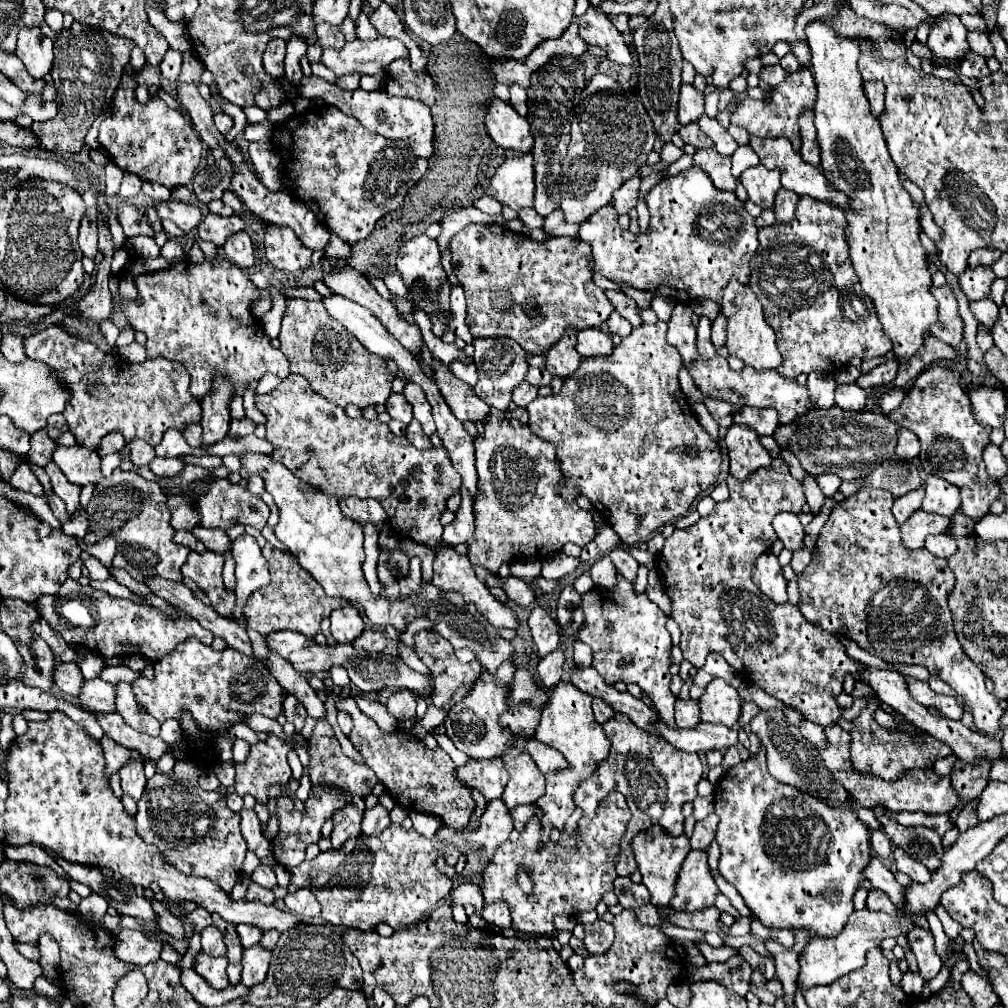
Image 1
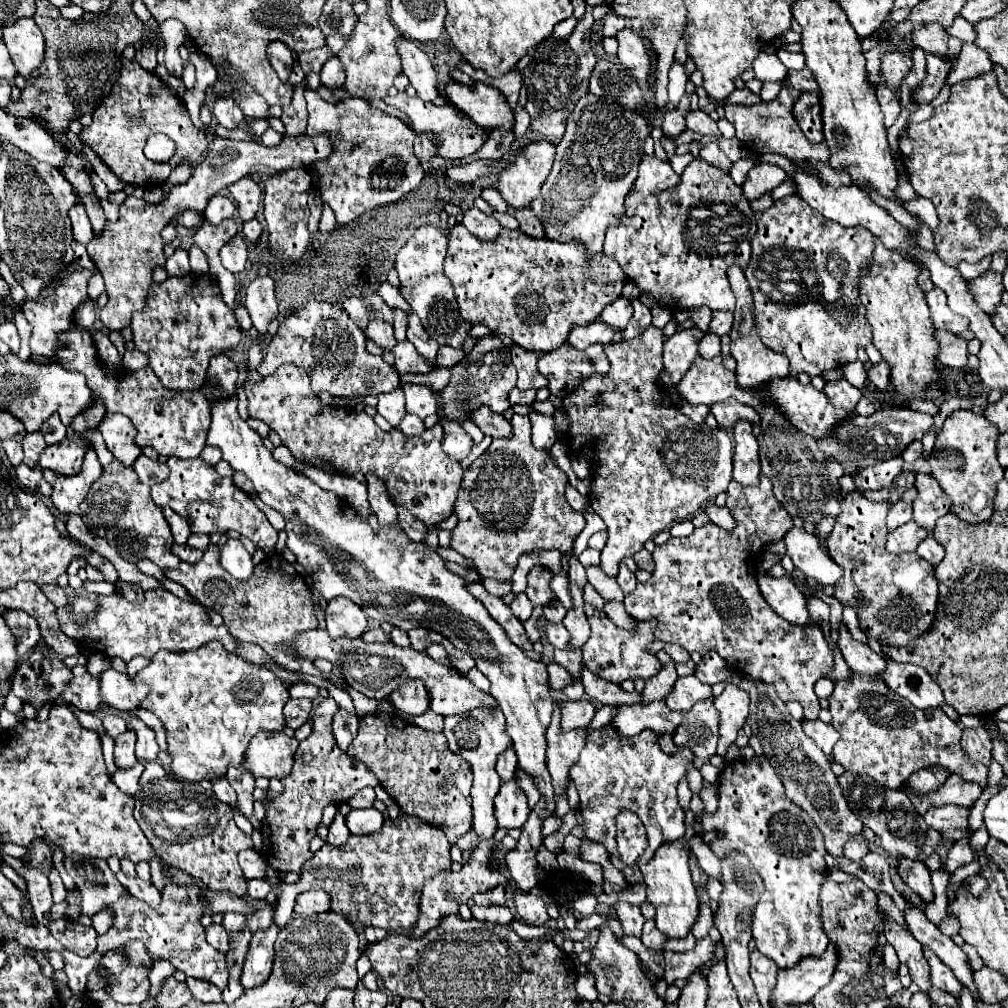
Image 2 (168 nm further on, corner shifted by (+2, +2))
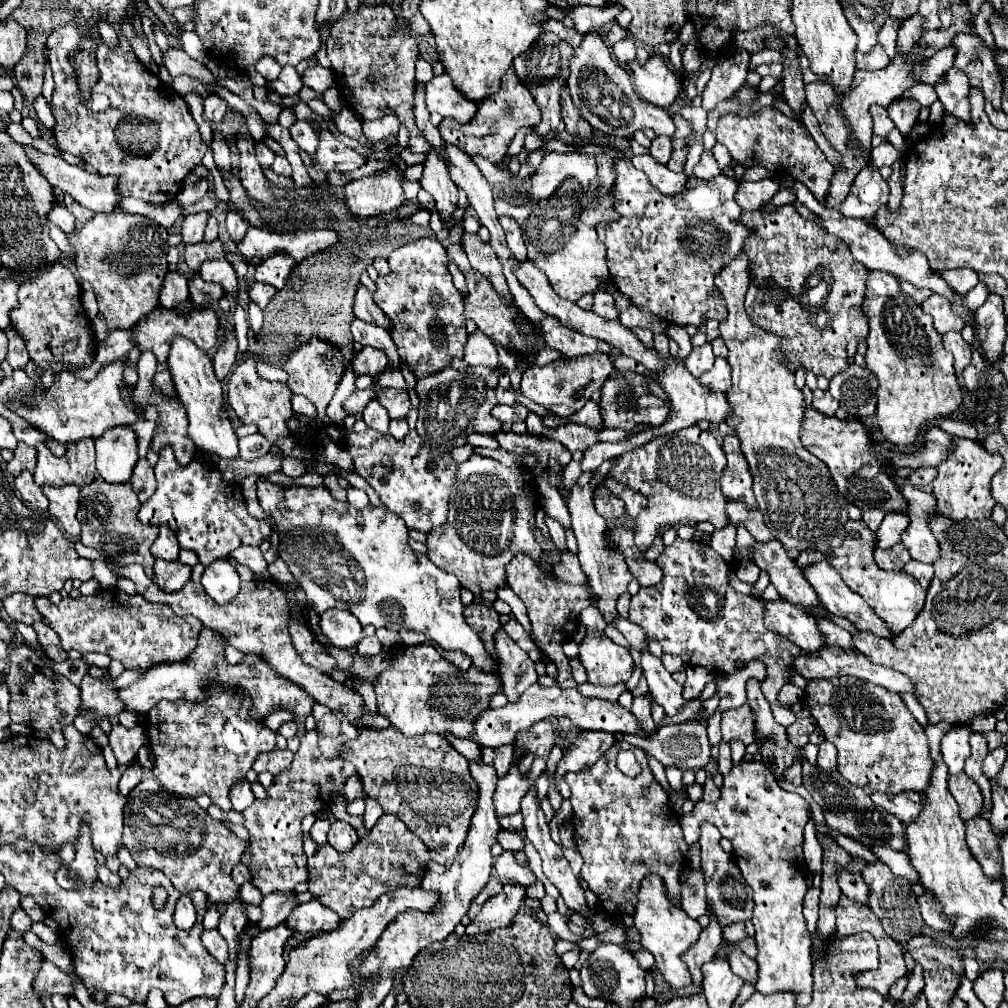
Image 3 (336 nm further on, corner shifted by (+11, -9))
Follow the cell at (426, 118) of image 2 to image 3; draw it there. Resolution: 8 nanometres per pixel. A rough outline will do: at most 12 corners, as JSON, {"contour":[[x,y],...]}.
{"contour":[[513,68],[501,90],[459,124],[445,118],[445,142],[501,162],[521,128],[541,110]]}

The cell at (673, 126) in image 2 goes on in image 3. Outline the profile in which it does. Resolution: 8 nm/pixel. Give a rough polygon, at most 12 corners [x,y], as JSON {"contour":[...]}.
{"contour":[[657,136],[649,152],[665,166],[673,152],[667,136]]}

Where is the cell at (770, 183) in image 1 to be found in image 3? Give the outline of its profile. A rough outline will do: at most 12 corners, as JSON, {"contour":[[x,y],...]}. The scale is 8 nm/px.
{"contour":[[771,178],[739,182],[737,204],[743,210],[763,208],[779,192]]}

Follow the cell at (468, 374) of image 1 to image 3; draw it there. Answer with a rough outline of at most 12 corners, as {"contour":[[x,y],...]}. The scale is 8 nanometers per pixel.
{"contour":[[355,390],[343,408],[355,416],[373,400],[373,390]]}

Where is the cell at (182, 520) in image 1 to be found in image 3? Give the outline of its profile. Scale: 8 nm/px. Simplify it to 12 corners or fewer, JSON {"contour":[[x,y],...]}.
{"contour":[[159,528],[151,546],[153,558],[173,562],[179,558],[173,530]]}

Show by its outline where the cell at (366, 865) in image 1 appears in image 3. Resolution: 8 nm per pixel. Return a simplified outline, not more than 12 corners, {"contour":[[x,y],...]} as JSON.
{"contour":[[381,816],[349,852],[309,858],[309,892],[349,918],[417,886],[429,850]]}

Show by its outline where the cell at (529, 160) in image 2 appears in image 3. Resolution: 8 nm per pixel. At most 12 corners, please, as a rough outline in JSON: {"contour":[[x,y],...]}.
{"contour":[[549,152],[533,174],[529,198],[543,200],[565,180],[587,192],[597,178],[593,154]]}

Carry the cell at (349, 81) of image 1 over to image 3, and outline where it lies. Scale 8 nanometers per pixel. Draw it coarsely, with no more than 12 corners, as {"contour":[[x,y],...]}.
{"contour":[[315,64],[305,70],[303,82],[323,92],[335,82],[331,70]]}

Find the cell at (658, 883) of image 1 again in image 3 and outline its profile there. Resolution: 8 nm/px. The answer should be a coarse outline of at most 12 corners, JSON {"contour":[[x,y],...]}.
{"contour":[[645,878],[635,908],[641,946],[673,988],[691,984],[681,956],[701,926]]}

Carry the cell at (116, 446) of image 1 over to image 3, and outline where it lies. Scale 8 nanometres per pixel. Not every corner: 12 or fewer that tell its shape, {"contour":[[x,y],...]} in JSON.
{"contour":[[109,428],[95,440],[97,474],[129,482],[139,460],[137,434]]}

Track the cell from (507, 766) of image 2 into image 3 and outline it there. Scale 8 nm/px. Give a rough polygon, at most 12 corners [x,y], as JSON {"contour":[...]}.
{"contour":[[513,744],[483,748],[483,762],[505,776],[513,762]]}

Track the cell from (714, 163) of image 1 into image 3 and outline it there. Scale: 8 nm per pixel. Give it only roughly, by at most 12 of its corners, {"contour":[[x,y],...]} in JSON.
{"contour":[[703,154],[693,168],[699,180],[711,180],[719,174],[711,154]]}

